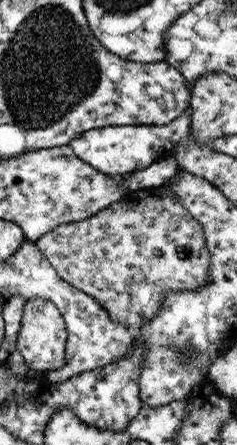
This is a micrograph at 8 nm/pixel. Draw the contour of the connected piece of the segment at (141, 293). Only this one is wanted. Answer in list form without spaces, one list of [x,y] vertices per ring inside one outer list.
[[[161,184],[160,186],[153,186],[150,188],[131,190],[115,203],[109,207],[102,209],[98,214],[92,215],[90,218],[85,218],[79,223],[67,223],[67,225],[55,227],[55,231],[49,231],[47,235],[43,235],[37,240],[34,245],[39,249],[40,256],[44,257],[51,263],[55,272],[59,277],[70,283],[72,287],[83,291],[86,295],[93,297],[99,301],[105,311],[108,311],[110,319],[114,319],[117,323],[128,325],[135,330],[139,330],[148,322],[148,319],[153,319],[157,311],[160,310],[163,300],[167,298],[167,294],[171,292],[191,292],[201,286],[207,286],[210,283],[209,277],[209,251],[205,247],[205,237],[203,235],[202,227],[199,221],[195,219],[187,209],[183,207],[180,202],[179,196],[169,187],[169,185]]]

